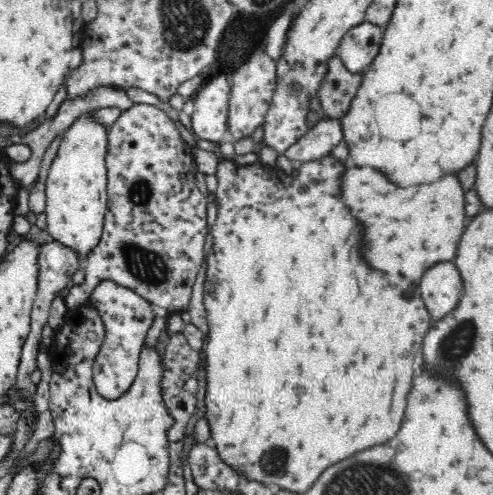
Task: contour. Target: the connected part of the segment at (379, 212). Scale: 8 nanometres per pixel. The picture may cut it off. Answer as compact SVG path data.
M352 168L342 176L342 198L362 224L362 256L372 268L384 270L392 262L400 262L404 268L408 264L404 278L420 282L422 272L430 266L454 258L464 230L464 192L454 176L434 184L398 188L378 170Z

